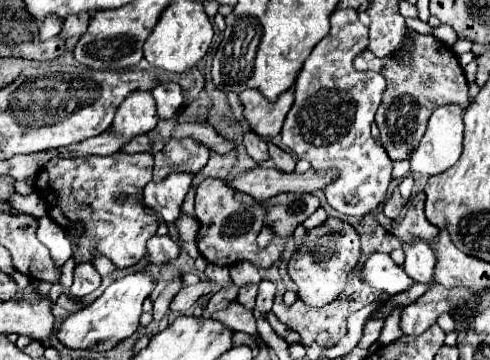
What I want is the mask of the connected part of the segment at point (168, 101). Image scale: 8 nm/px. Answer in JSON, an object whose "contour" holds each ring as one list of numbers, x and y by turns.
{"contour":[[164,81,160,83,154,91,158,115,162,119,170,119,178,109,182,109,182,89,174,81]]}

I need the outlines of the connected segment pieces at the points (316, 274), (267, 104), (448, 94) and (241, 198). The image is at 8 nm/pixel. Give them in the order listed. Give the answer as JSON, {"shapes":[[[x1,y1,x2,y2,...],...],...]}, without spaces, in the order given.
{"shapes":[[[328,217,322,225,306,229,304,241,296,245,296,251,288,263,288,275,298,287,298,297,310,307,324,307,336,301,346,287,348,275,360,261,360,233,338,217]],[[246,89,240,93,240,101,244,105,244,115,250,127,264,139,272,139,280,133,286,113,294,103,294,89,282,93,278,101,266,101,258,89]],[[408,29,402,43,400,57,410,57,408,61,396,57,376,57,370,49,364,49,356,59,354,67,360,71,378,71,386,77,388,89,382,95,382,103,376,113,376,125,380,129,380,143,392,161,410,159,410,153,418,147,426,133,426,125,434,109,446,103,456,103,462,109,468,107,468,81,464,69,452,49,432,35,422,35]],[[208,177,198,185,196,191,196,217,200,221,200,231,196,237,200,253,216,265,230,267,242,259,252,261,258,267,270,267,278,261,284,243,274,239,266,249,256,247,256,235,262,225,270,225,276,233,276,237,290,235,296,225,300,225,306,217,310,217,320,207,320,201,316,195,310,193,280,193,266,201,264,205,256,203,250,195,238,193,236,189,230,189,224,179]]]}

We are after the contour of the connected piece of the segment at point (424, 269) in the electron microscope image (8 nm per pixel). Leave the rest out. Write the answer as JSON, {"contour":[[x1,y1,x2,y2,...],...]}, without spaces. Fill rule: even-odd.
{"contour":[[402,241,402,251,406,255,406,263,404,263,404,271,414,279,414,281,420,281,420,283,434,283,432,281,432,273,434,273,434,265,436,265,436,259,434,259,434,253,432,249,424,243,424,241,412,241,412,243,406,243]]}

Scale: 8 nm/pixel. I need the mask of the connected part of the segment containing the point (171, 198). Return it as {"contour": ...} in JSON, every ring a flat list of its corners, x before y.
{"contour":[[172,173,166,181,150,181,144,189,144,203,158,211,166,223,174,223,192,179,192,173]]}

